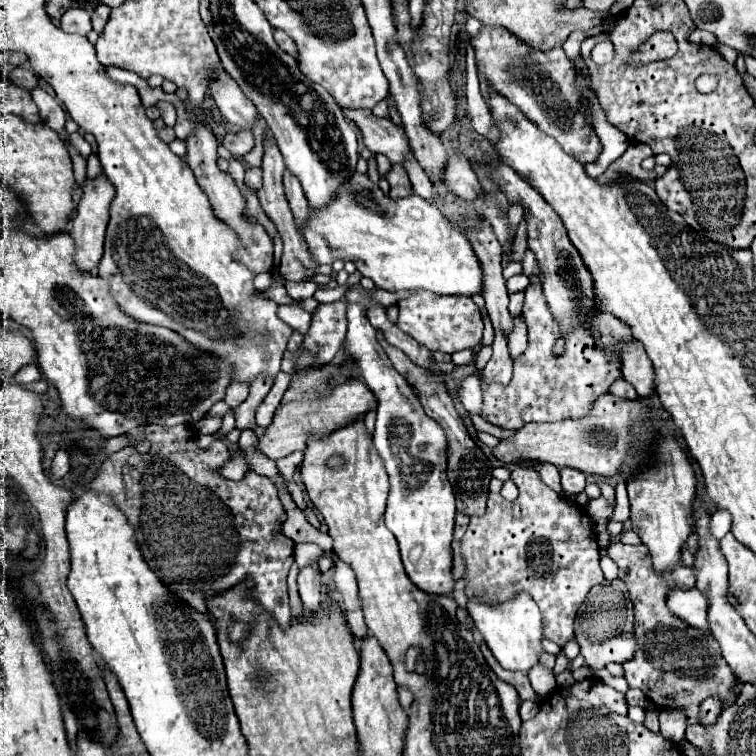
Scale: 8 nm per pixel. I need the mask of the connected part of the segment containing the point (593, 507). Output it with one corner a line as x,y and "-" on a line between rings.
605,498
589,500
589,504
587,504
587,514
589,514
593,520
609,518
609,516
611,516
611,510
613,510
613,504
609,504

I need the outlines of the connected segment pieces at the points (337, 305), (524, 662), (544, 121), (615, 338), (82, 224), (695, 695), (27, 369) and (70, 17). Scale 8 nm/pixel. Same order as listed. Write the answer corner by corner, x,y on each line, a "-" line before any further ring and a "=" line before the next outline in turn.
338,300
319,304
319,308
313,312
309,334
301,346
317,354
313,366
329,364
343,348
347,332
346,309
346,302
=
519,594
513,600
499,604
495,608
489,608
481,600
473,598
467,604
469,614
475,620
477,630
483,634
489,650
497,658
497,662
505,670
519,670
523,674
529,674
533,666
539,664
539,652
543,650
541,640
543,640
543,620
537,604
531,600
527,594
=
483,26
477,38
471,38
477,56
481,94
487,100
487,84
515,104
531,122
555,138
565,152
583,162
595,162
601,154
601,142
595,132
583,122
579,112
579,94
575,86
575,70
563,48
535,52
511,32
499,26
=
529,284
523,318
527,322
527,350
513,360
513,378
509,386
499,386
481,380
483,390
483,416
501,428
519,430
527,422
559,422
565,418
583,418
593,408
595,400
609,392
611,384
621,378
621,344
633,342
635,336
627,324
611,314
599,314
591,320
589,328
577,328
565,344
561,356
553,354
559,338
557,322
553,320
541,284
=
103,176
95,180
87,178
87,184
83,186
83,198
79,202
75,218
71,220
71,230
69,230
71,238
75,240
73,260
81,272
93,272
103,258
103,240
105,240
107,224
109,224
109,206
111,206
113,196
115,196
115,188
109,180
105,180
=
617,540
607,548
607,554
619,566
619,578
627,584
635,608
637,650
635,658
623,664
629,688
643,690
643,694
663,710
681,708
687,714
689,724
697,722
699,704
709,696
721,696
725,706
733,704
737,696
735,676
731,668
727,668
717,640
711,634
693,634
685,622
667,610
665,596
669,582
653,570
647,548
643,544
627,546
=
29,364
29,366
23,366
17,374
15,374
15,382
19,384
31,384
31,382
37,382
41,380
41,372
35,364
=
69,8
61,16
61,28
65,32
73,32
73,26
91,26
91,16
83,8

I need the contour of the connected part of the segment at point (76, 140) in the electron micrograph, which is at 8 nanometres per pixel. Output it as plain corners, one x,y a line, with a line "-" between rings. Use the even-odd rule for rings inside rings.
78,132
70,135
70,143
74,146
83,157
86,159
91,155
91,145
84,139
84,137

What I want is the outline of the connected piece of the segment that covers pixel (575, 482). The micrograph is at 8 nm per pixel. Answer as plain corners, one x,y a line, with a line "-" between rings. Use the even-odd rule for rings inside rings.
563,468
561,470
561,488
565,496
575,496
585,488
585,474
575,468

